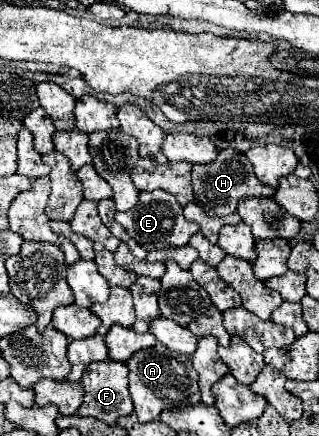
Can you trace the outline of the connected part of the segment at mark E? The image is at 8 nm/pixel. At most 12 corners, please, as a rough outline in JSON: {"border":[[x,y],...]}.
{"border":[[142,191],[118,223],[146,251],[188,245],[200,231],[176,197]]}

